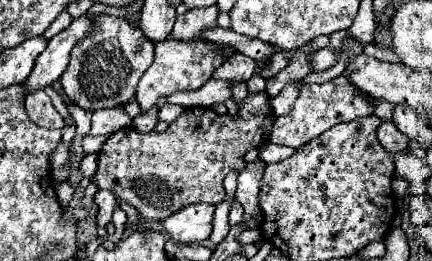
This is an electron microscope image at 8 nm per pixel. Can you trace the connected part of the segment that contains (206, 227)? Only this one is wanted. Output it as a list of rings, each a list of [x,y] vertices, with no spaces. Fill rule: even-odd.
[[[209,204],[185,206],[171,214],[169,218],[159,220],[159,224],[171,240],[179,244],[197,244],[209,238],[213,210],[215,208]]]

